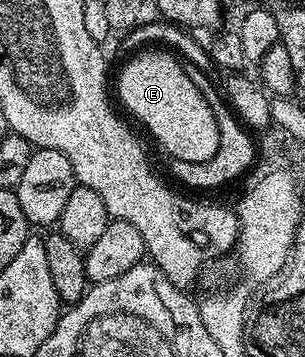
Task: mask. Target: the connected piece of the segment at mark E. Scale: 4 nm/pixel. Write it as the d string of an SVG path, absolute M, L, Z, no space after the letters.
M153 47L151 49L144 49L142 52L129 56L127 58L128 62L125 63L124 66L120 69L120 78L115 78L114 81L114 93L120 96L120 101L125 105L126 108L129 109L130 112L133 113L134 116L137 117L138 120L141 121L142 124L148 128L148 133L153 137L154 140L157 141L158 144L161 145L162 148L165 149L166 152L169 153L169 158L172 161L185 161L186 163L206 163L210 159L214 159L214 153L218 151L218 135L220 132L218 131L218 119L214 119L214 111L210 111L210 103L206 103L206 99L204 98L204 89L201 86L196 86L194 82L192 82L192 77L190 74L184 70L184 65L179 61L178 58L175 57L175 52L169 51L164 47Z

